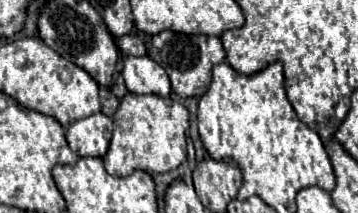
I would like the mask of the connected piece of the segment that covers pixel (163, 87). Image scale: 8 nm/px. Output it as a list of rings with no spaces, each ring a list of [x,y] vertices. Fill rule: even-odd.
[[[126,56],[122,78],[132,94],[170,96],[170,78],[162,66],[148,56]]]

